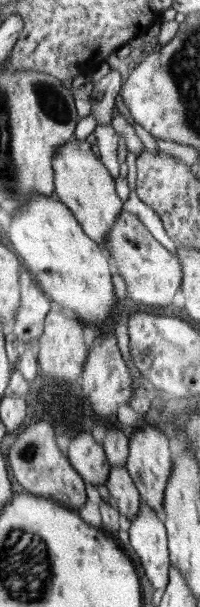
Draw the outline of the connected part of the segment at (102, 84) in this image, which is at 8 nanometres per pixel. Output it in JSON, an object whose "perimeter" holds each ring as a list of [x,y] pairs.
{"perimeter":[[[116,69],[109,70],[100,80],[94,83],[90,103],[92,104],[91,115],[98,125],[108,125],[114,115],[116,96],[122,87],[122,75]]]}

